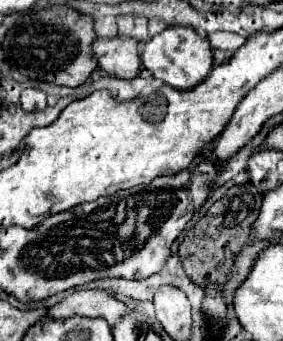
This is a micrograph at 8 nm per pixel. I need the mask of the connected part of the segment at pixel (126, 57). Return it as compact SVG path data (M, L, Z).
M114 36L114 38L98 38L92 44L94 58L98 68L112 78L130 80L140 72L140 50L138 42L128 36Z

